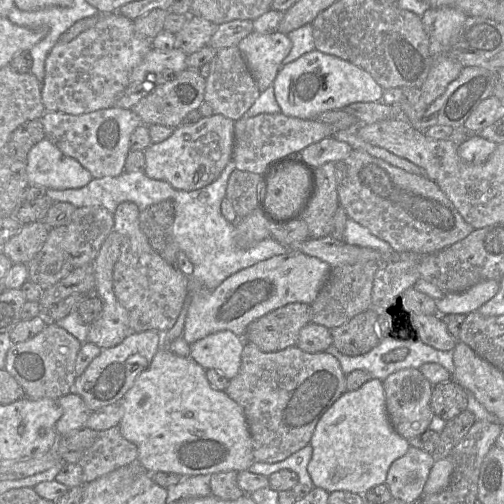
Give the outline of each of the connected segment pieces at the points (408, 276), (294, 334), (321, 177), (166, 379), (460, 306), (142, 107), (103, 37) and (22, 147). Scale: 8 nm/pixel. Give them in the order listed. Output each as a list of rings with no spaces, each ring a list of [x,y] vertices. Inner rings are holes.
[[[418,260],[387,261],[375,272],[370,309],[377,315],[391,312],[397,319],[402,314],[406,316],[408,313],[401,307],[400,295],[414,287],[418,279]]]
[[[290,303],[250,323],[244,339],[263,352],[296,346],[301,329],[310,323],[310,305]]]
[[[327,162],[317,167],[317,190],[303,220],[308,226],[309,237],[329,236],[334,215],[339,207],[335,163]]]
[[[159,349],[150,365],[135,379],[121,399],[122,418],[118,425],[123,437],[138,449],[137,462],[150,474],[175,473],[181,476],[212,475],[248,470],[254,462],[252,439],[242,408],[225,391],[211,387],[206,369],[190,358]]]
[[[487,280],[463,292],[444,294],[442,298],[436,300],[437,312],[439,315],[467,315],[478,311],[483,304],[497,294],[498,290],[498,281]]]
[[[186,69],[173,80],[157,87],[151,94],[142,98],[132,107],[145,125],[163,125],[177,128],[184,117],[192,110],[198,109],[204,102],[206,79],[198,70]]]
[[[118,12],[99,14],[99,20],[92,28],[82,32],[70,42],[58,43],[48,54],[41,88],[46,111],[80,115],[111,108],[116,97],[128,87],[133,69],[141,63],[151,49],[151,41],[136,33],[132,20]]]
[[[41,119],[30,120],[11,134],[3,152],[13,159],[26,159],[32,147],[45,138]]]

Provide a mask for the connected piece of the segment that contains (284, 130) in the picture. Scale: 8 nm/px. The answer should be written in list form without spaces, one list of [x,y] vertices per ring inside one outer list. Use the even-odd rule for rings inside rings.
[[[281,112],[242,117],[234,125],[232,160],[238,170],[261,174],[277,158],[296,151],[302,151],[308,145],[332,137],[340,130],[354,129],[358,126],[357,119],[352,115],[348,115],[343,120],[335,123],[290,117]]]

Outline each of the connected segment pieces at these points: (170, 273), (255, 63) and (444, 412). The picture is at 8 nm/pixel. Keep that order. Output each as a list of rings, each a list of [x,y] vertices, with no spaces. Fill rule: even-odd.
[[[120,203],[115,212],[113,230],[120,235],[121,252],[113,270],[113,290],[119,303],[129,315],[129,332],[155,330],[165,333],[171,329],[190,295],[190,279],[177,267],[165,261],[149,244],[139,226],[138,206]]]
[[[253,31],[237,46],[262,92],[273,85],[283,60],[291,51],[292,41],[278,31],[271,34]]]
[[[454,380],[432,387],[430,407],[434,415],[449,421],[467,409],[467,391]]]

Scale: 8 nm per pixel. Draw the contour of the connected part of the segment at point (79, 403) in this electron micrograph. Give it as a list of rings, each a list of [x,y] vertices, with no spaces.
[[[69,393],[59,398],[57,403],[63,410],[61,418],[56,422],[56,432],[59,436],[85,427],[92,411],[80,395]]]

